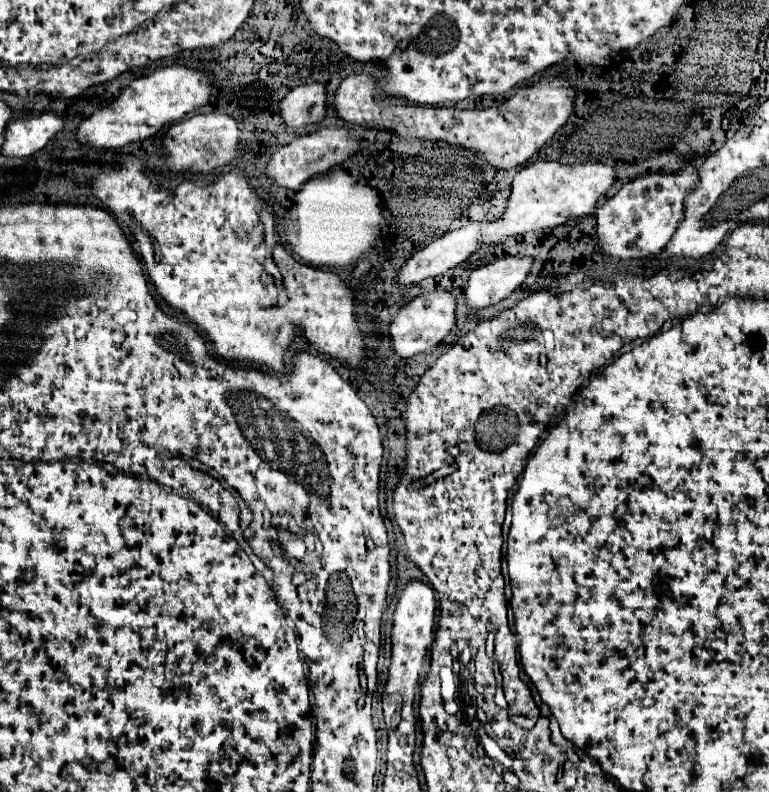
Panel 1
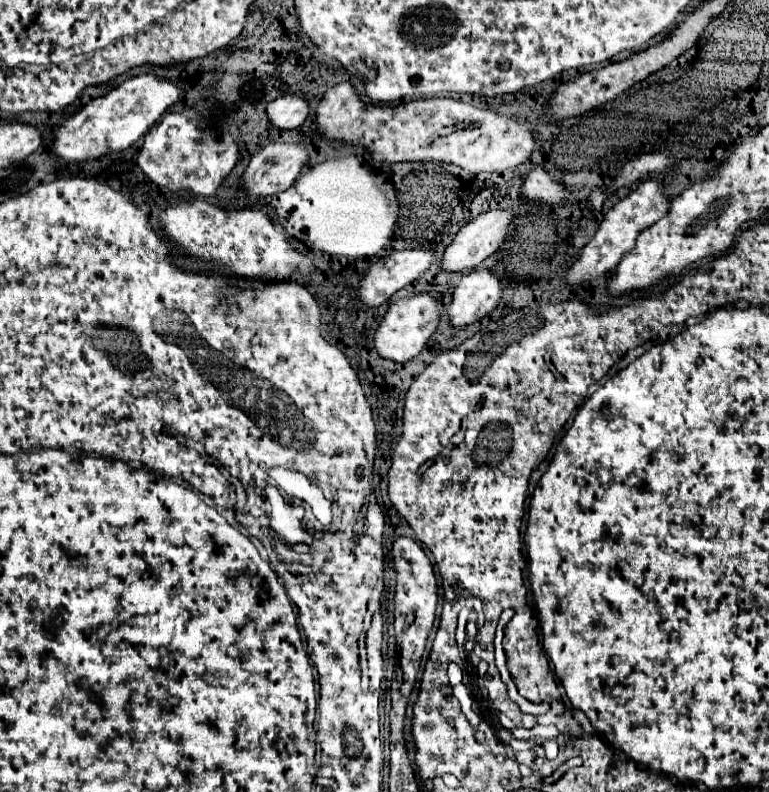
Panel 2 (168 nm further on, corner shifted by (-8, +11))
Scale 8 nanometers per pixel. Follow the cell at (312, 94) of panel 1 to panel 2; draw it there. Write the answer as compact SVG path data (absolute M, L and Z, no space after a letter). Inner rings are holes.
M283 95L267 105L269 121L281 129L297 129L309 115L309 101L303 95Z

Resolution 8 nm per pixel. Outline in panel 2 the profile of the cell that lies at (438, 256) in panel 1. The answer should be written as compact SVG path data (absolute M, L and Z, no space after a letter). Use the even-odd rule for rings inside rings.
M419 247L391 253L369 267L359 283L359 297L369 307L379 307L393 293L417 281L435 261L435 249Z

